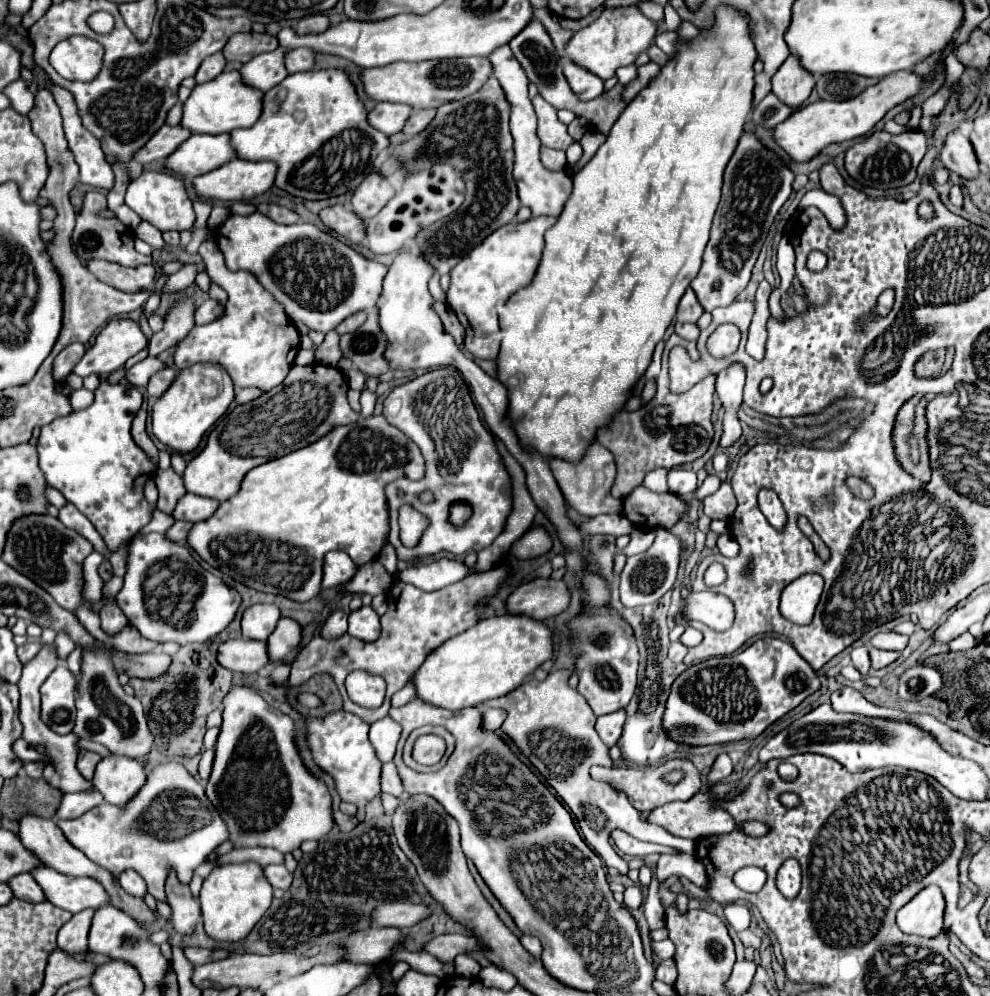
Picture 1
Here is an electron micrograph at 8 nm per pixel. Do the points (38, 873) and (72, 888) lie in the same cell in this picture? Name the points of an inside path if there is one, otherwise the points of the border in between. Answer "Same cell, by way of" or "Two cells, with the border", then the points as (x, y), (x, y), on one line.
Same cell, by way of (55, 884)

